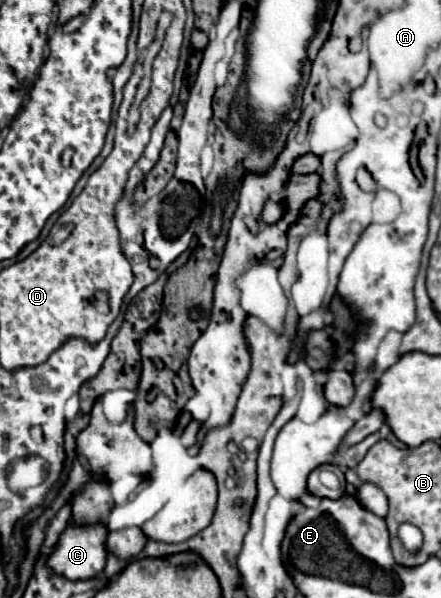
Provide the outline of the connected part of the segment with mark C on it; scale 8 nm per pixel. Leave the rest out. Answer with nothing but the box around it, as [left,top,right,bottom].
[47,521,109,581]

